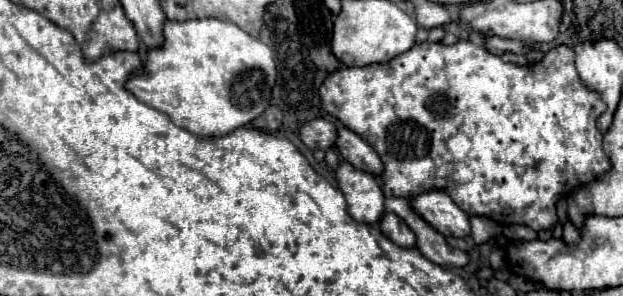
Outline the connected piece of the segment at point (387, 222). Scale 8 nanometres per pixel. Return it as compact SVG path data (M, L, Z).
M384 212L378 226L382 228L382 234L388 236L390 240L394 240L394 244L404 246L404 248L412 248L416 246L416 236L410 230L410 226L406 226L404 220L400 220L396 214L392 212Z

